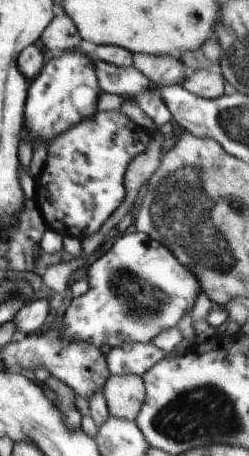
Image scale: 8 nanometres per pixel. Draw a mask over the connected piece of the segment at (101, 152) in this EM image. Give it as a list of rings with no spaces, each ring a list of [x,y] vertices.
[[[121,110],[97,111],[92,116],[83,118],[76,126],[56,135],[48,143],[48,156],[43,170],[35,176],[36,185],[44,185],[47,188],[47,203],[43,193],[37,193],[36,201],[47,227],[63,236],[76,237],[81,241],[97,233],[101,225],[122,204],[126,196],[124,175],[128,165],[134,157],[147,149],[150,139],[144,127],[131,121]]]

